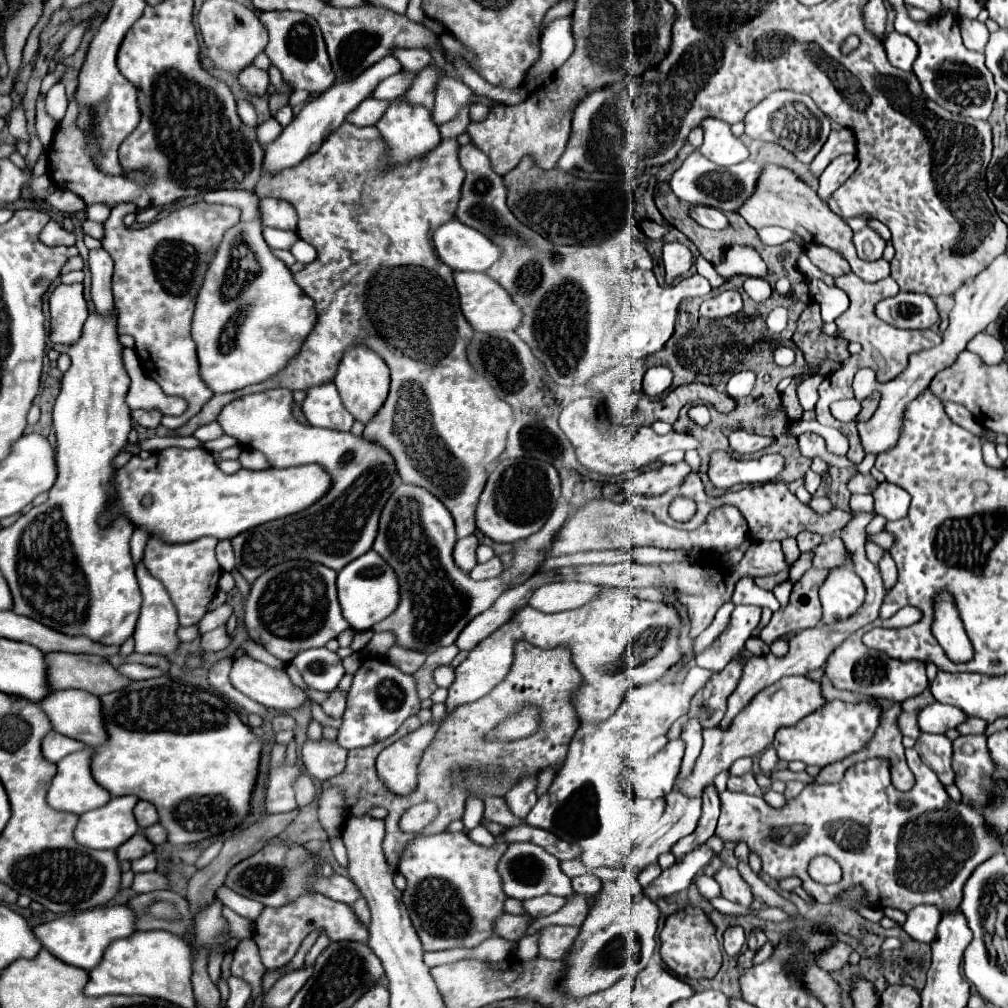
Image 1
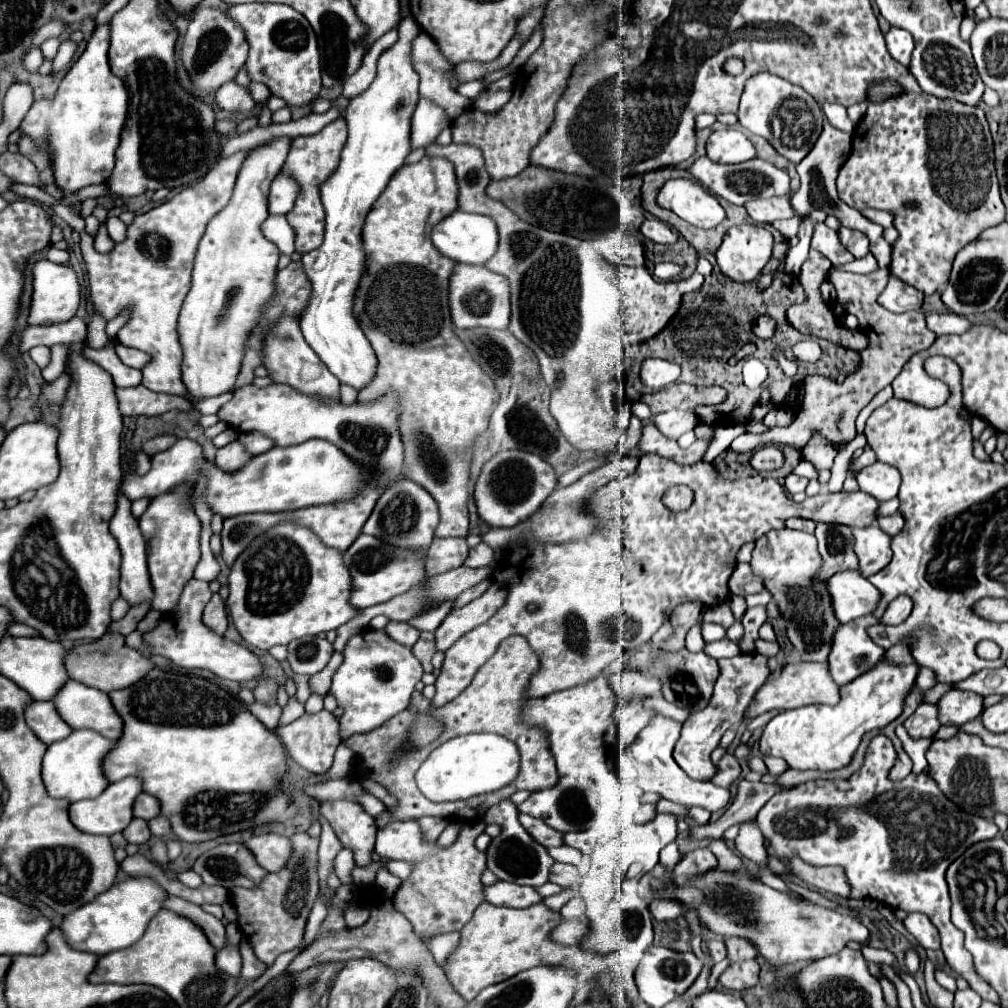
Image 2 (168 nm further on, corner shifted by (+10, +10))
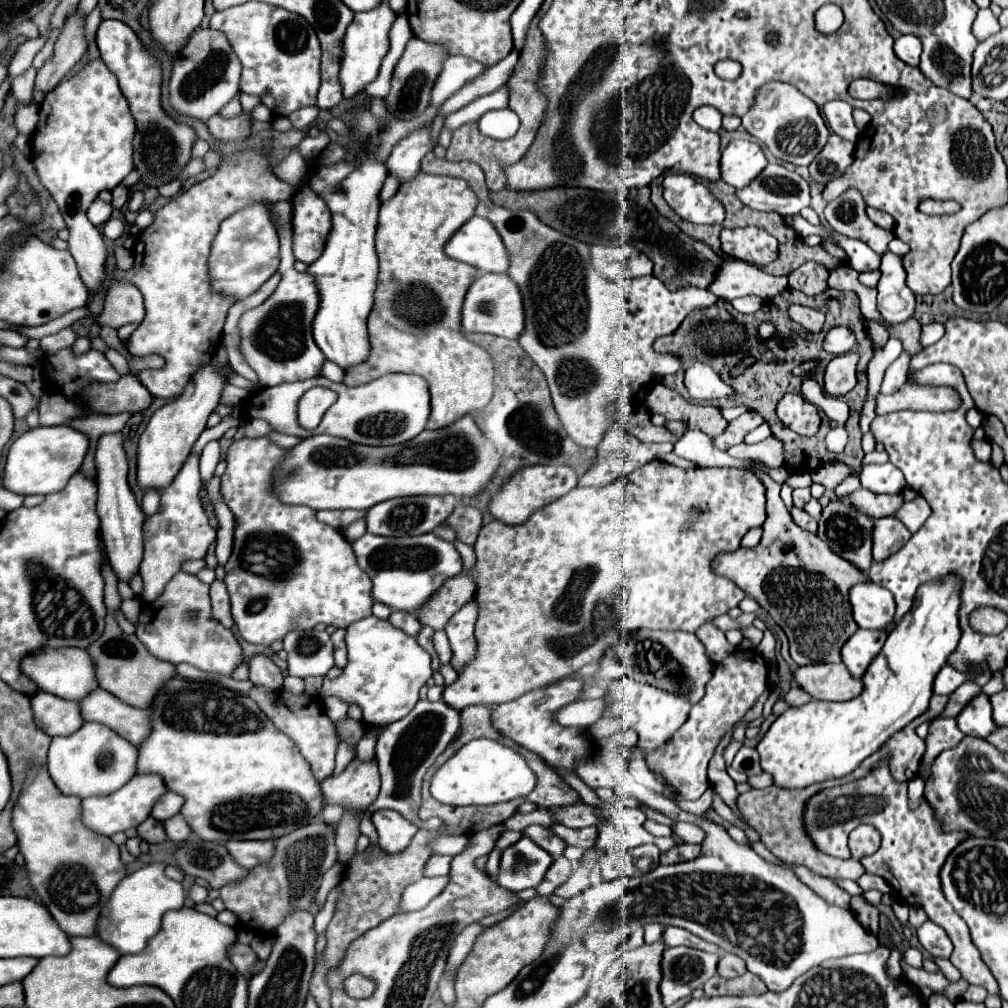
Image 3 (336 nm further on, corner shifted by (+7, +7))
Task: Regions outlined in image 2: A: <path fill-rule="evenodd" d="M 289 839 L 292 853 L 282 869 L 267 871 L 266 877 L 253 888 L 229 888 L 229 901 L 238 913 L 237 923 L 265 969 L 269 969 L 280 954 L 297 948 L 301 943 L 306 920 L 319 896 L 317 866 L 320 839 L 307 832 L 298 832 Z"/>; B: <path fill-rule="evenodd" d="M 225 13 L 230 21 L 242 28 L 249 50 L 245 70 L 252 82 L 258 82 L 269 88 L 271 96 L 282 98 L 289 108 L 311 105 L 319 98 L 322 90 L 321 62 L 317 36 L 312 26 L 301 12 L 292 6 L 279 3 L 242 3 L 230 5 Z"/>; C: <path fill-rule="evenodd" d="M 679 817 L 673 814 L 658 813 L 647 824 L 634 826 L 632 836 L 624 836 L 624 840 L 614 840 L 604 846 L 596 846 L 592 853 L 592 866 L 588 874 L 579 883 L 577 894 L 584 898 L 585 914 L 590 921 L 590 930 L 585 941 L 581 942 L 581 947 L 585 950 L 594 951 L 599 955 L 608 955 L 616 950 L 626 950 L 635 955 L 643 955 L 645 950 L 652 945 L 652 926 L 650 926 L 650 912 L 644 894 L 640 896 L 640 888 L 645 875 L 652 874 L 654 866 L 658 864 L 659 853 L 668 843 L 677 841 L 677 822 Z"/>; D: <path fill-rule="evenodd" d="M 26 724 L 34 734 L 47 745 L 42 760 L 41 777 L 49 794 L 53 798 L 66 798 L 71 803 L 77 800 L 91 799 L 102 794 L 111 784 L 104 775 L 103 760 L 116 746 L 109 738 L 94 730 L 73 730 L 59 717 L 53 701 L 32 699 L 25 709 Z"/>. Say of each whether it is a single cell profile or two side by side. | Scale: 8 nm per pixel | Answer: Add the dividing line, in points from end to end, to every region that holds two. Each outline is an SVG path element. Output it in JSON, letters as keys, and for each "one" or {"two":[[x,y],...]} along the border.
{"A":"one","B":"one","C":"one","D":{"two":[[73,730],[62,739],[54,741],[47,746]]}}

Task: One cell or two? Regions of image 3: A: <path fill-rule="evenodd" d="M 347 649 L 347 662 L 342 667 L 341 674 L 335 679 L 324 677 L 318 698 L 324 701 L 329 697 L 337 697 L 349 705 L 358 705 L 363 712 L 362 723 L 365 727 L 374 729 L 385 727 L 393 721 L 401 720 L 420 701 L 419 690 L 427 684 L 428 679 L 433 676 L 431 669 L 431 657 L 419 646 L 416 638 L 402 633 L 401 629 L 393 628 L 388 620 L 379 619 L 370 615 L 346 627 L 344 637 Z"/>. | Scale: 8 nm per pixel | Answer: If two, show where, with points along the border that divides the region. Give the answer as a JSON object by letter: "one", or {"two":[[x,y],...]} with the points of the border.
{"A":"one"}

